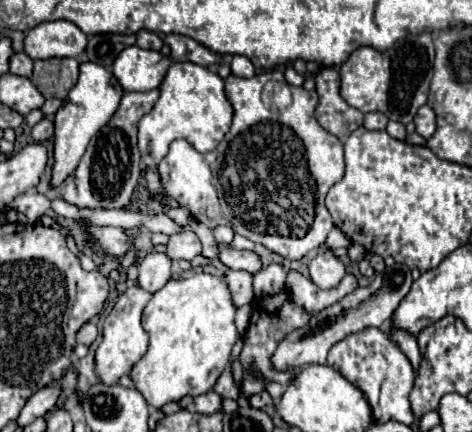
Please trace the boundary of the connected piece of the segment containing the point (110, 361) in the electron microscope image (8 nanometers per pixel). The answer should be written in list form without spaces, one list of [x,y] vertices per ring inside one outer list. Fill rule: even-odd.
[[[130,286],[116,302],[108,318],[104,320],[104,332],[102,332],[102,342],[96,350],[96,374],[104,384],[118,384],[118,380],[132,370],[132,366],[144,356],[148,350],[148,334],[144,332],[140,324],[142,310],[146,308],[148,300],[152,298],[150,292],[142,290],[140,286]]]

